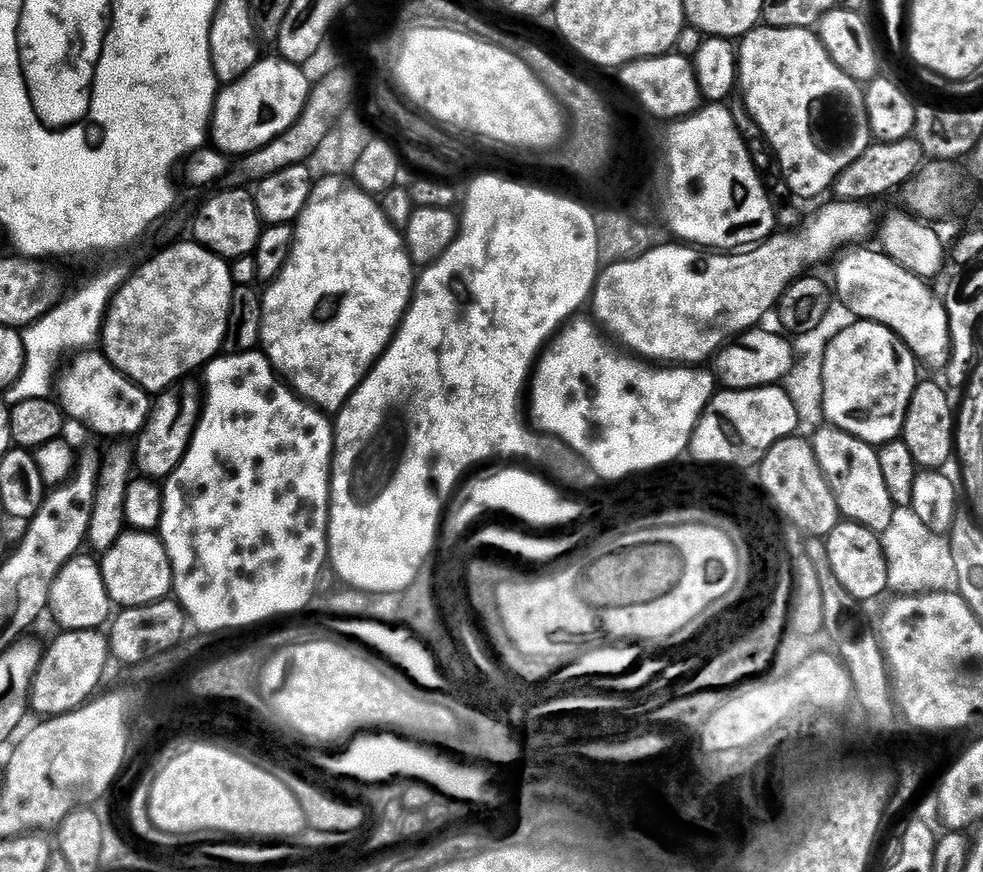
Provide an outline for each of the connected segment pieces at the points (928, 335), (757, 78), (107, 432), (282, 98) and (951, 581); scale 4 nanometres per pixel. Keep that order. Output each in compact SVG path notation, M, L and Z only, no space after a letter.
M860 246L845 251L835 261L835 299L850 306L857 320L873 320L889 328L916 355L923 367L925 364L928 368L947 369L952 344L945 301L940 296L936 297L929 281L910 274L910 270L898 266L898 262L882 250L875 251L871 252L868 246Z
M757 26L738 44L740 61L739 91L748 112L761 128L775 163L784 171L782 180L788 184L793 197L812 200L831 189L837 178L862 155L874 142L870 130L870 118L866 114L866 98L861 81L850 78L834 58L822 46L819 35L813 29L782 30Z
M84 350L73 356L76 357L69 362L64 373L59 373L54 384L54 392L65 417L69 421L77 420L85 424L100 436L112 436L108 438L132 438L140 433L152 412L153 397L143 392L133 380L123 376L104 357L103 351Z
M275 59L257 60L246 75L225 83L217 91L210 125L210 140L217 152L229 158L246 156L281 136L304 113L313 81L308 80L301 65Z
M900 514L883 532L882 539L888 562L889 589L897 588L895 591L900 594L953 591L957 577L947 535L930 530L930 526L922 522L922 518Z

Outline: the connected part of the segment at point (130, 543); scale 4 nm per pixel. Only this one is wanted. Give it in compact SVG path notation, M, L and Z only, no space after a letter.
M126 530L117 538L114 546L103 553L99 563L113 605L120 608L146 606L159 600L167 600L173 595L170 558L159 535Z

